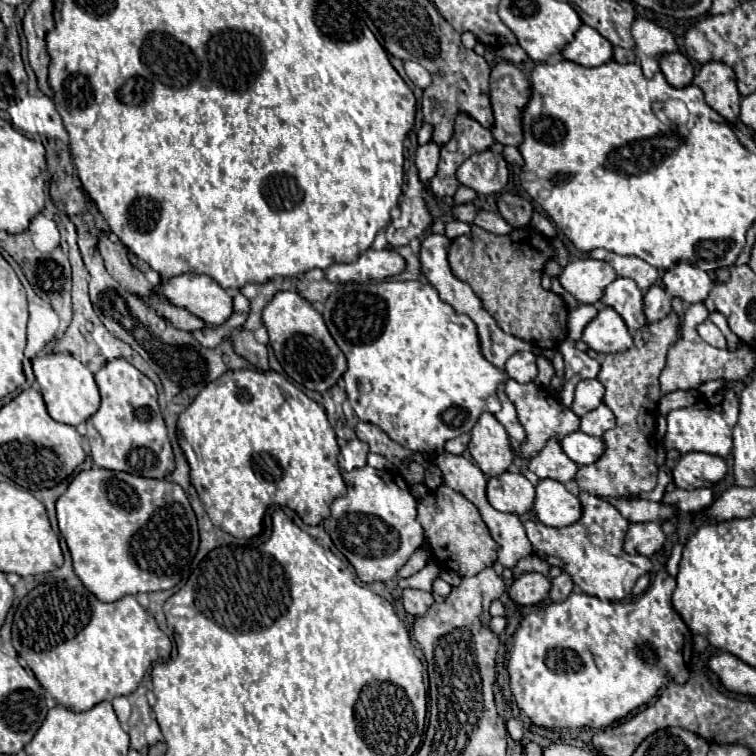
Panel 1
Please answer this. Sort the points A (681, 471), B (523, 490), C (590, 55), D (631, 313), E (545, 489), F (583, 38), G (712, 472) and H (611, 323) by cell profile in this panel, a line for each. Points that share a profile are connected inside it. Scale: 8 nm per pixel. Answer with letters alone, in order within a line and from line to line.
A G
B
C F
D
E
H

